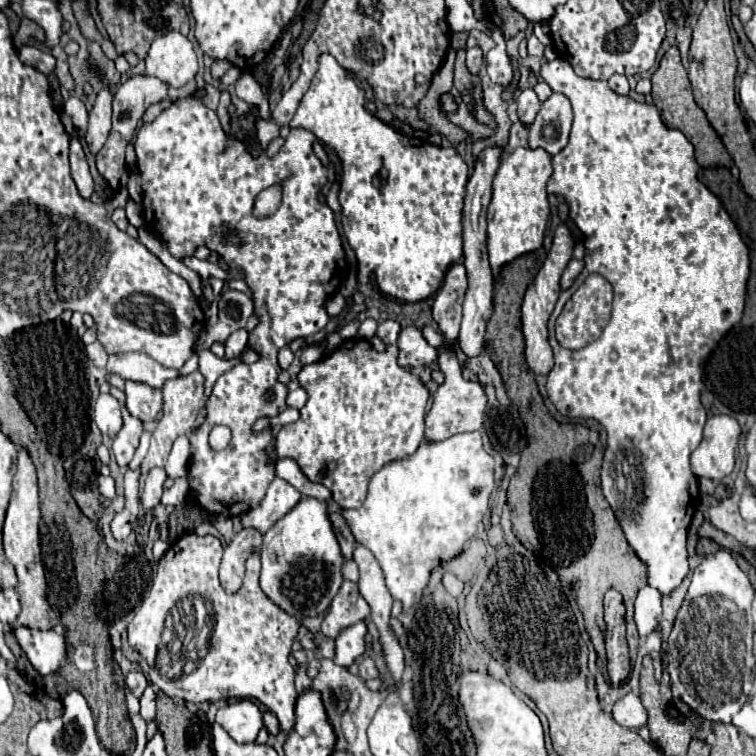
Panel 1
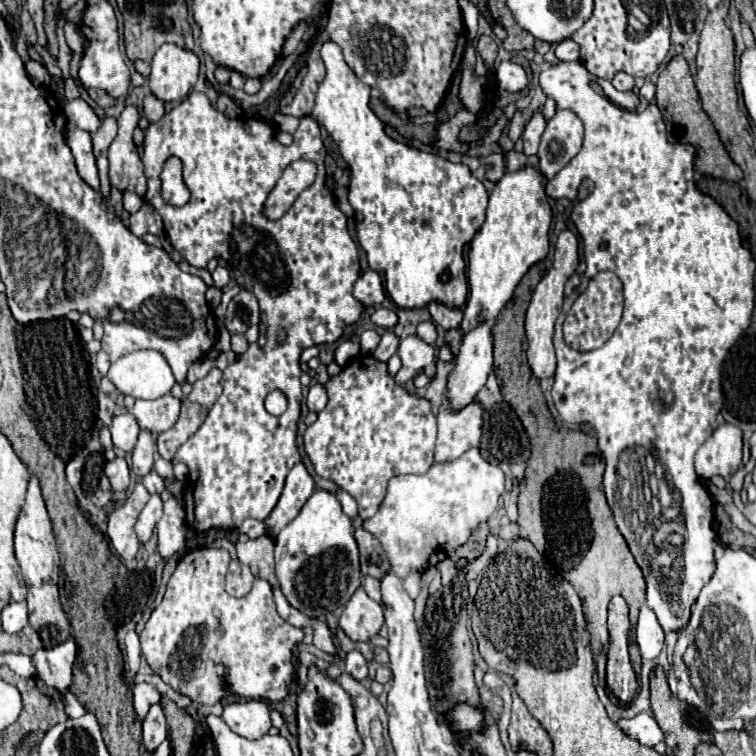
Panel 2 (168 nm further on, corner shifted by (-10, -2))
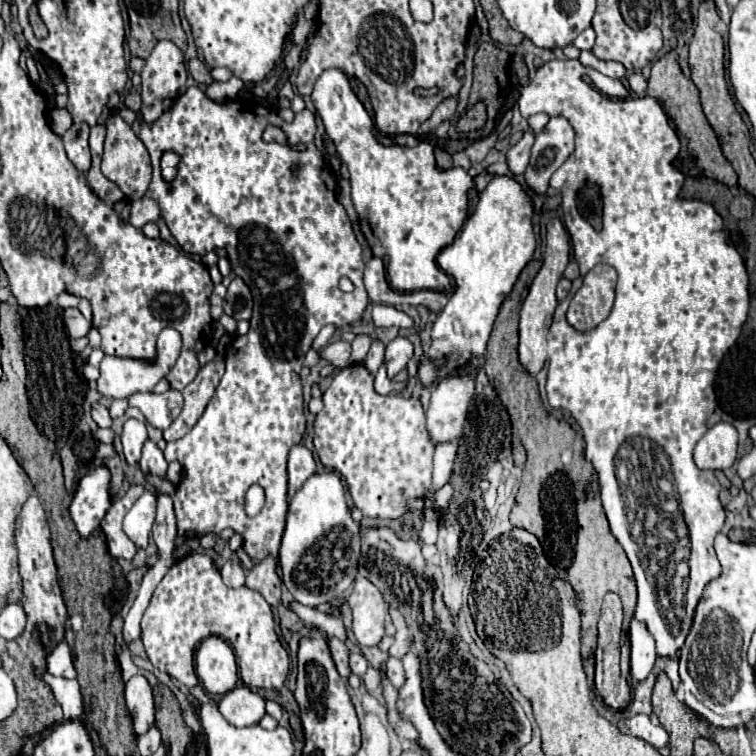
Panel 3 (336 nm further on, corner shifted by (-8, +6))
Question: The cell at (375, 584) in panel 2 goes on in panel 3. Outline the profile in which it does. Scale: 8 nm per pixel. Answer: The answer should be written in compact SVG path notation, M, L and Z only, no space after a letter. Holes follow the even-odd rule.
M390 609L390 617L392 617L392 621L394 621L394 625L396 625L396 641L394 641L394 645L390 647L390 655L392 657L396 657L396 659L402 659L408 651L410 651L410 645L412 645L412 637L410 637L410 631L408 631L408 625L406 625L406 621L404 621L404 617L402 617L402 613L398 611L398 609Z

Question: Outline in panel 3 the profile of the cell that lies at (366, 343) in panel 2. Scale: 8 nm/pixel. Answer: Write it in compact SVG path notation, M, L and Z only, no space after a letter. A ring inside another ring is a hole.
M356 335L356 339L352 341L352 355L350 355L348 365L360 365L366 359L370 343L372 339L368 335Z

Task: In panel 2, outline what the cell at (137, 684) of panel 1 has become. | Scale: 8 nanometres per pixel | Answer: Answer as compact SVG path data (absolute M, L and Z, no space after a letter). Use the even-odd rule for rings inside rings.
M148 683L134 685L134 709L140 719L144 719L150 705L154 705L158 701L160 701L160 693L156 691L154 685L148 685Z

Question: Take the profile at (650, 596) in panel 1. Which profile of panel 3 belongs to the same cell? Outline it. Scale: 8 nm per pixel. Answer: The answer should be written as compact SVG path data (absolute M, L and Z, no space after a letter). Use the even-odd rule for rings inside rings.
M632 619L630 625L630 675L636 683L642 683L656 661L656 647L654 647L654 639L650 637L650 633L646 631L646 627Z

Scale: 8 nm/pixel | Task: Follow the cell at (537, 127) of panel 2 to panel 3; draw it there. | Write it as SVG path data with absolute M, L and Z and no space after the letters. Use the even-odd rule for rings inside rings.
M526 131L524 137L508 149L506 153L506 163L508 163L508 169L514 177L522 175L526 171L526 165L528 165L528 159L530 159L530 149L532 149L532 143L534 143L534 133Z

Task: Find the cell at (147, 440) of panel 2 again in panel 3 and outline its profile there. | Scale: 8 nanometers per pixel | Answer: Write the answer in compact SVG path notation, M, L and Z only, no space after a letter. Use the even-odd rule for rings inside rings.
M150 439L144 443L144 449L142 449L142 459L140 459L140 469L144 473L150 473L150 475L158 475L158 477L166 477L166 469L168 469L168 463L162 455L162 451L158 449L156 443L152 443Z

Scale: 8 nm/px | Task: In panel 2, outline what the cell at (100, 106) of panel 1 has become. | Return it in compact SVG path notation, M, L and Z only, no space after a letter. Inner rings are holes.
M106 117L102 119L100 129L94 133L92 143L94 143L94 155L96 155L96 165L100 171L100 193L104 197L108 197L108 189L110 189L110 181L108 181L108 147L110 143L116 139L118 133L118 123L114 117Z

